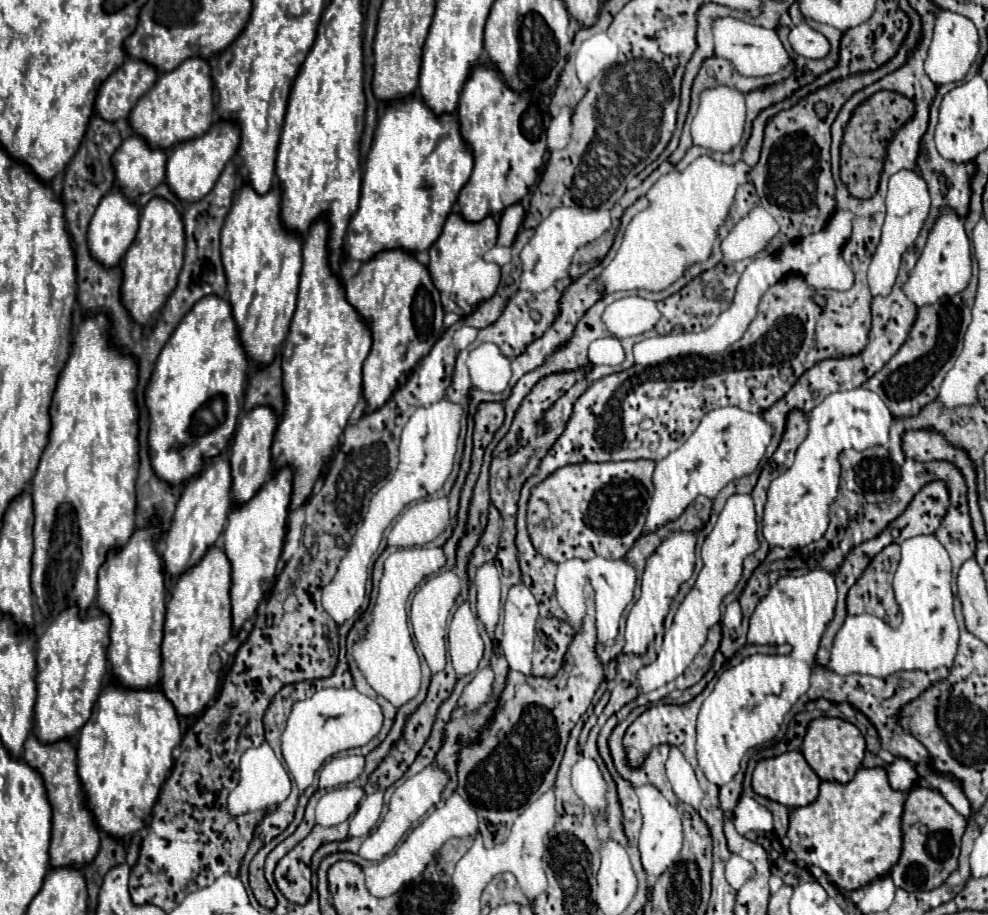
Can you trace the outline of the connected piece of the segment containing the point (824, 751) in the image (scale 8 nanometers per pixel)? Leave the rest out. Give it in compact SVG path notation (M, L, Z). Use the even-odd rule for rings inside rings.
M820 717L810 721L802 743L802 755L808 761L808 765L816 771L816 775L822 781L838 781L838 783L848 783L854 777L854 773L862 765L864 749L866 743L862 733L852 723L838 717Z

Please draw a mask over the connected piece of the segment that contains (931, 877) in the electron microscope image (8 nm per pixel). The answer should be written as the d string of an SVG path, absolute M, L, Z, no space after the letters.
M914 785L906 795L902 813L902 855L890 869L894 885L904 891L930 891L940 887L958 867L960 839L964 829L966 819L938 791Z

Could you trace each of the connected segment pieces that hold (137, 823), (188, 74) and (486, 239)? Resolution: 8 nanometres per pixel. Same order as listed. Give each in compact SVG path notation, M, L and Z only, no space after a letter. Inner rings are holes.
M108 681L92 707L92 715L86 725L78 733L78 763L80 763L80 781L84 783L84 791L88 795L88 807L96 815L96 825L106 833L130 841L132 835L144 829L142 819L150 815L152 805L160 793L162 783L172 767L172 751L180 743L182 733L178 727L178 715L174 705L166 699L166 695L154 689L130 689Z
M190 57L174 71L162 73L156 85L136 103L130 113L130 125L138 135L148 139L152 147L174 147L178 141L188 141L204 135L214 121L214 89L210 65L206 59Z
M450 213L440 237L432 247L430 253L430 275L436 283L436 289L440 291L442 305L446 311L454 311L458 315L468 315L476 305L490 299L496 293L496 287L500 283L500 267L496 263L488 263L484 259L486 251L490 251L496 245L498 235L498 223L494 217L488 215L488 219L482 219L480 223L468 223L466 219L460 219L460 215Z

